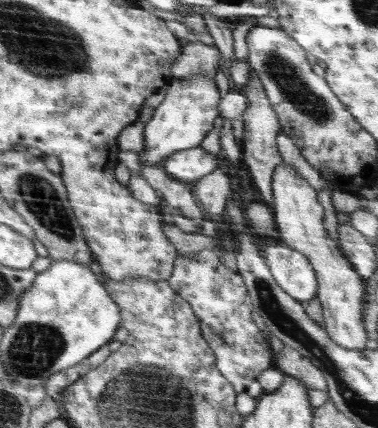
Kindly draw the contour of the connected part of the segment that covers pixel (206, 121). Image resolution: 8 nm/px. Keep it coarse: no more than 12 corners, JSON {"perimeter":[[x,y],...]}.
{"perimeter":[[211,77],[171,80],[144,124],[141,166],[200,146],[219,116]]}

